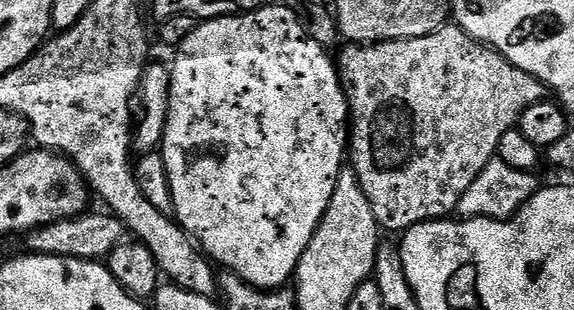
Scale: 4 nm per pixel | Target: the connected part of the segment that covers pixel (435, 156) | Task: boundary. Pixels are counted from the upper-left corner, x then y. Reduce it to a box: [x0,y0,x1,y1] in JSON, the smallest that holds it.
[338,22,546,234]

